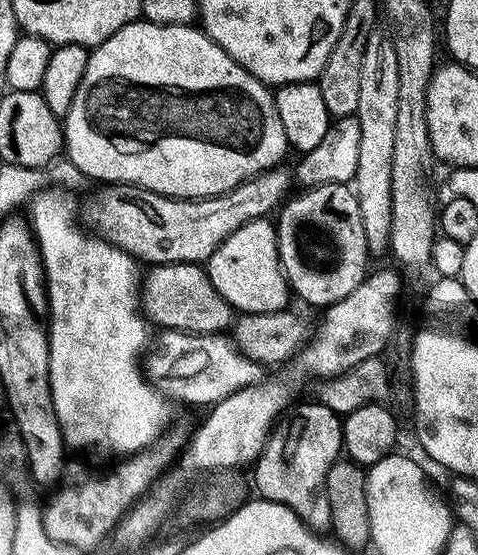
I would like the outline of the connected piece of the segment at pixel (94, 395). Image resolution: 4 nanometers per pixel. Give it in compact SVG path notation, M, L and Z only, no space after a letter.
M61 187L44 188L27 204L27 223L45 269L49 389L61 436L70 449L94 448L112 458L124 458L162 439L161 427L172 418L174 405L145 379L142 360L150 343L151 328L139 307L138 261L100 236L90 234L79 220L77 225L72 212L73 198L72 191Z

